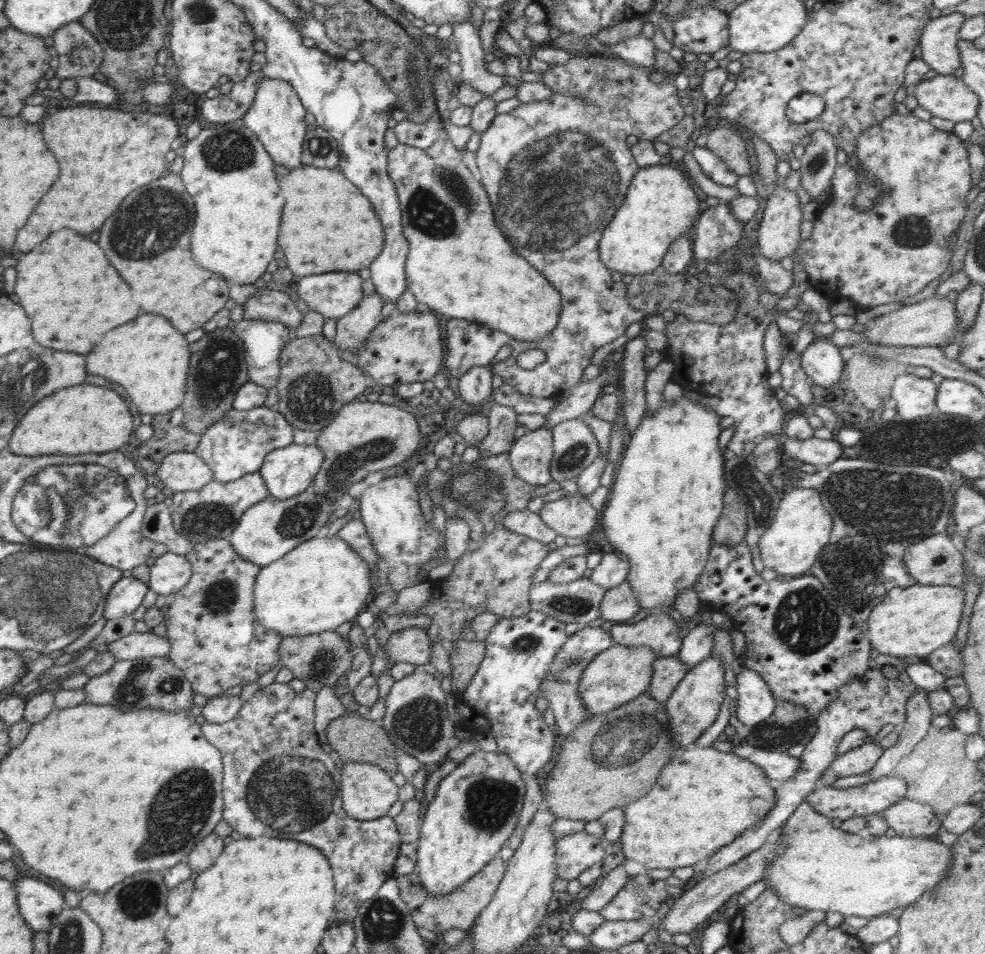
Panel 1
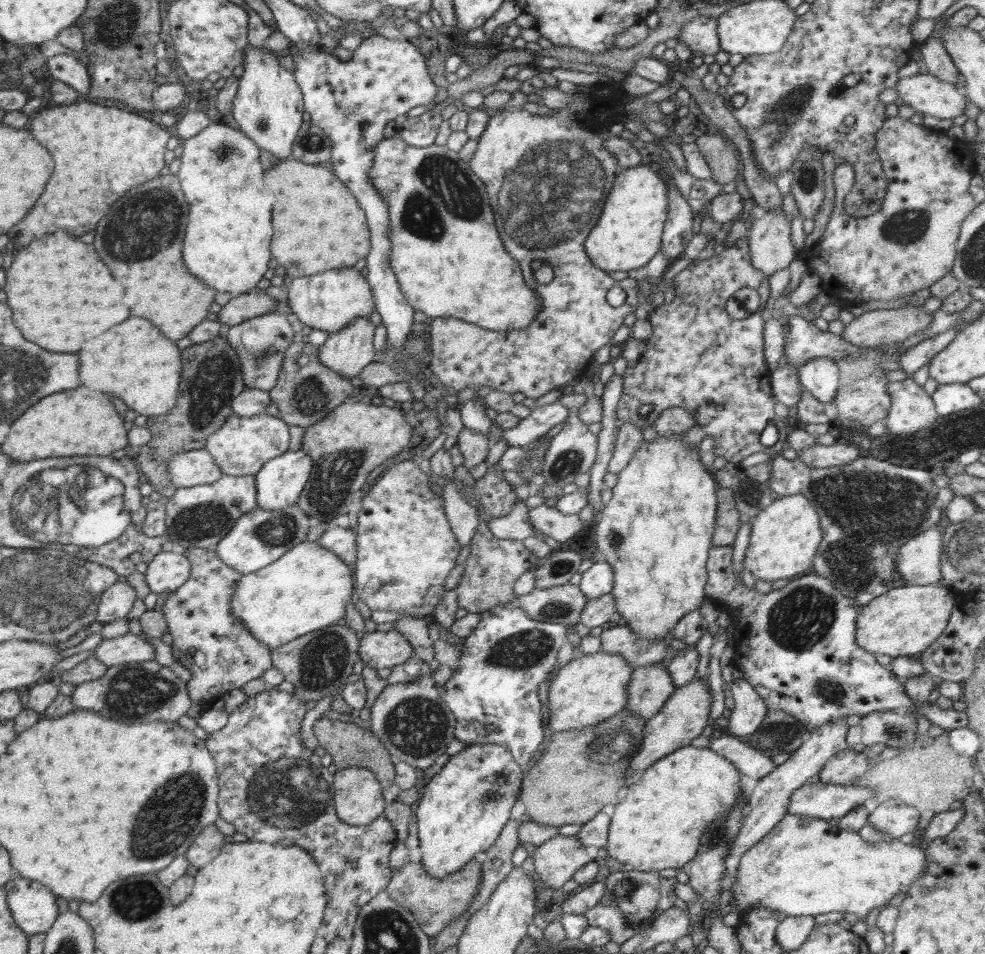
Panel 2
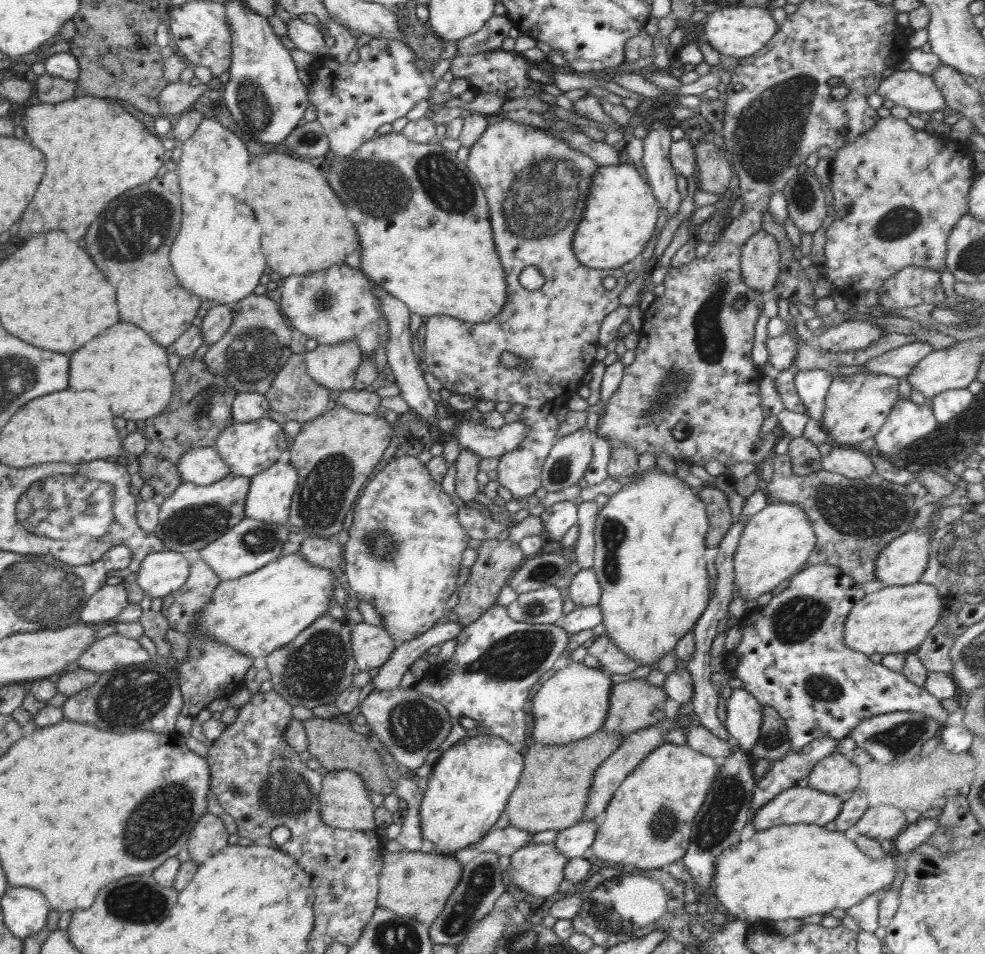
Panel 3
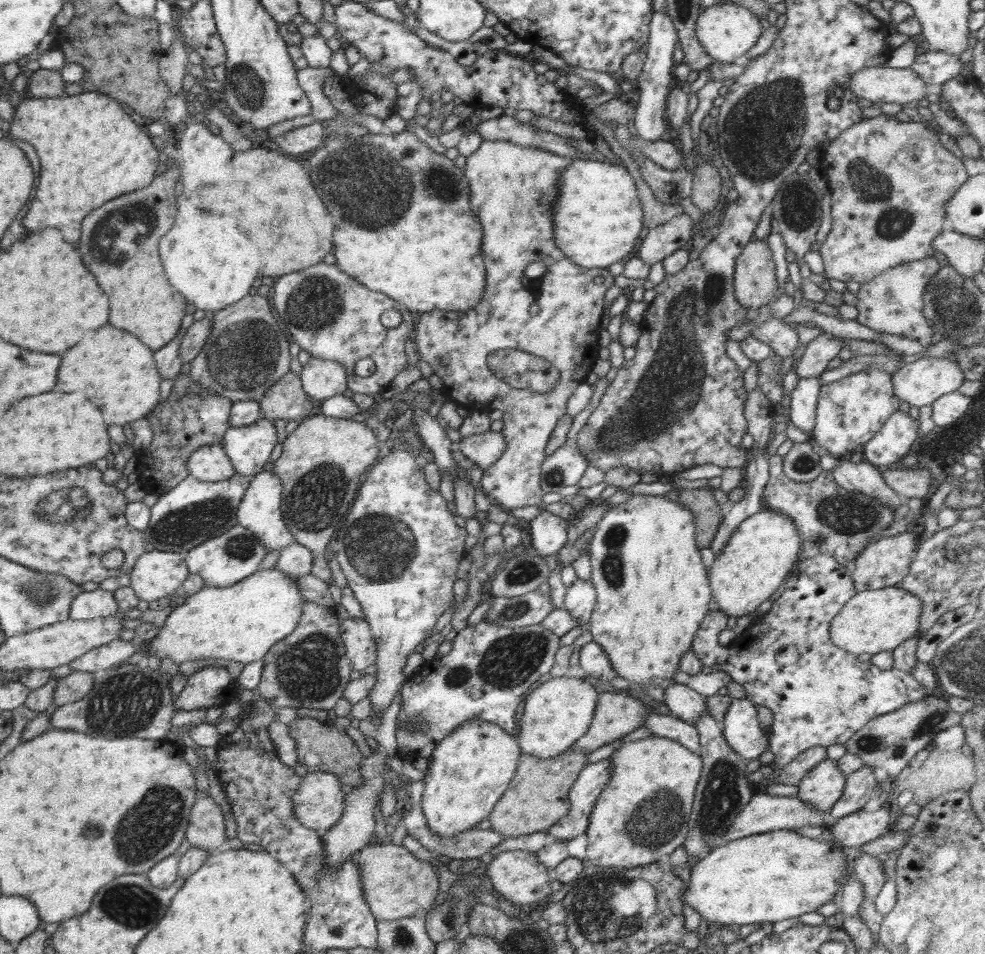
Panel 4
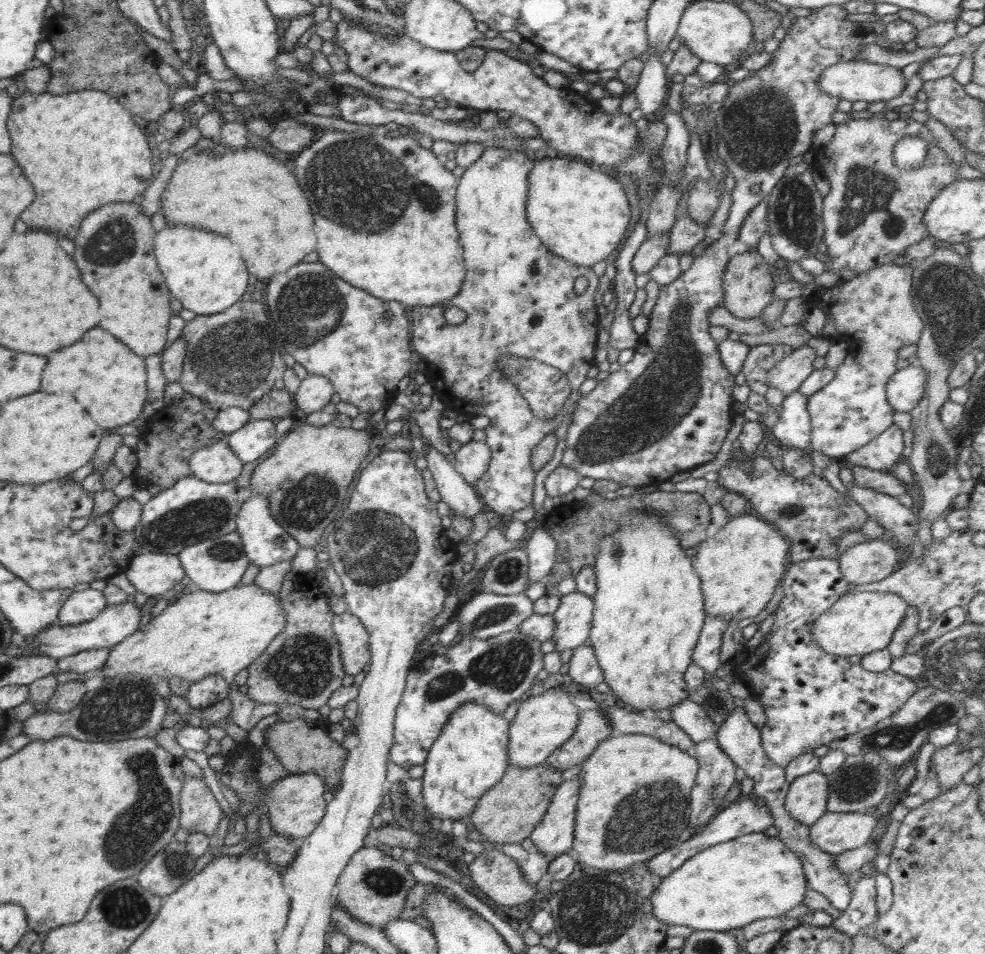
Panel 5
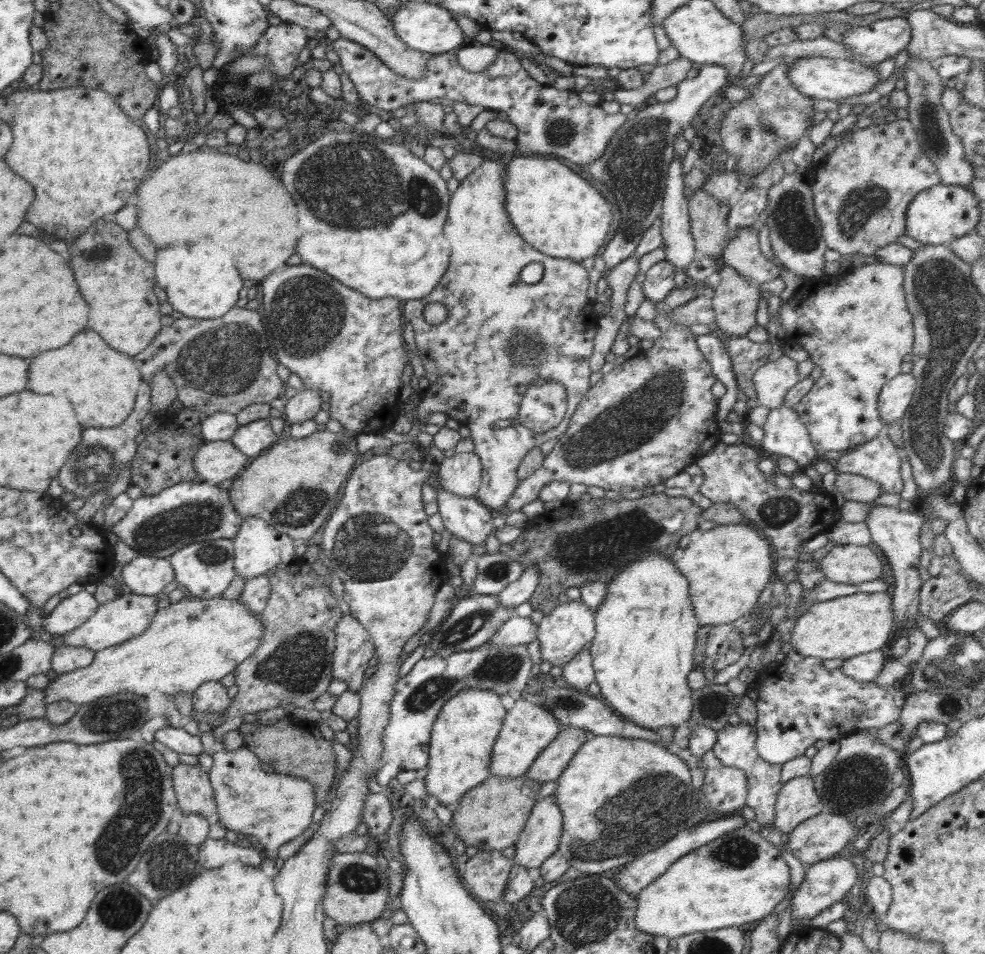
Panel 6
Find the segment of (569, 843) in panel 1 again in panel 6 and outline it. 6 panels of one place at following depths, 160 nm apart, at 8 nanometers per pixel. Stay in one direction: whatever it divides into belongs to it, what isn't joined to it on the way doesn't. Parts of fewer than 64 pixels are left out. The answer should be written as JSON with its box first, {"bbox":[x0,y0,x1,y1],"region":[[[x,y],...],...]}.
{"bbox":[463,850,512,902],"region":[[[500,850],[478,851],[463,864],[463,883],[472,896],[479,901],[492,900],[498,902],[503,900],[504,891],[507,890],[507,882],[512,865],[512,859],[506,858]]]}

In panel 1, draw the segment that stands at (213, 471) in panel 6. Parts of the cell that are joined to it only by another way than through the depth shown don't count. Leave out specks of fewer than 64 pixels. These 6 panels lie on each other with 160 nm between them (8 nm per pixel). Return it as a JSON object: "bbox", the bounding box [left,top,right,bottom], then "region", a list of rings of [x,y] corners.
{"bbox":[153,452,214,495],"region":[[[174,452],[163,458],[153,479],[171,495],[175,492],[200,490],[214,480],[214,474],[197,454]]]}

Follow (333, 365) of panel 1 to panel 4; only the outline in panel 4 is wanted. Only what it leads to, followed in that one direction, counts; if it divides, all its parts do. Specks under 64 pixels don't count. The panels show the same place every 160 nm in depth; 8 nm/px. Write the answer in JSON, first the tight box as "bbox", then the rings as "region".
{"bbox":[259,370,318,422],"region":[[[290,370],[280,380],[276,380],[276,384],[259,400],[264,419],[269,421],[282,419],[300,422],[309,417],[312,408],[318,404],[304,392],[301,375]]]}

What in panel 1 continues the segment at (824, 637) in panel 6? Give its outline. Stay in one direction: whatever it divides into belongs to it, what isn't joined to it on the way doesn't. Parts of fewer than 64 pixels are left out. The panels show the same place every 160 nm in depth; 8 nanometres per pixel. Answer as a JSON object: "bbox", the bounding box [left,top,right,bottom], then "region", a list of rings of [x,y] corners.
{"bbox":[867,582,965,660],"region":[[[917,582],[906,588],[890,589],[867,618],[867,639],[878,653],[898,658],[918,656],[923,660],[933,650],[954,640],[962,618],[964,595],[965,591],[957,586],[922,586]]]}

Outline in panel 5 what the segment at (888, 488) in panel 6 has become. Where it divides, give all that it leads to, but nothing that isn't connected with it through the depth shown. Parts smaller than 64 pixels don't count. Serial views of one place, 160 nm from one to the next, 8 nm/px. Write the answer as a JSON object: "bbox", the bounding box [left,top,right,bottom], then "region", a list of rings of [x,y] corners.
{"bbox":[844,424,903,473],"region":[[[893,424],[866,446],[847,454],[844,460],[852,466],[891,473],[900,461],[903,450],[903,430]]]}

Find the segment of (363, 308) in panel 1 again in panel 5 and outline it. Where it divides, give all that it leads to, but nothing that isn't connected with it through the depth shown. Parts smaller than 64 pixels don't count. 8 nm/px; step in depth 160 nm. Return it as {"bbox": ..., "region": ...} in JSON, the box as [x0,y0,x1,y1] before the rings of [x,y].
{"bbox":[293,374,335,415],"region":[[[308,374],[300,383],[299,389],[293,395],[295,405],[307,415],[322,410],[330,402],[330,397],[335,393],[329,378]]]}

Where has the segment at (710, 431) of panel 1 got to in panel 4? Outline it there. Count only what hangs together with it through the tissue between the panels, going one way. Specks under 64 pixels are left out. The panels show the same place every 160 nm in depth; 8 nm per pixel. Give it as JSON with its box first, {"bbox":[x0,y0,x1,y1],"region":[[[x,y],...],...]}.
{"bbox":[589,495,712,694],"region":[[[632,495],[628,501],[617,504],[615,507],[607,510],[595,527],[595,533],[590,541],[589,555],[591,558],[591,581],[596,589],[596,604],[590,617],[590,634],[592,640],[604,649],[605,655],[609,658],[612,669],[616,675],[630,681],[630,691],[634,694],[644,691],[644,687],[654,685],[664,690],[674,684],[674,675],[679,670],[681,658],[691,649],[691,644],[696,641],[700,623],[706,613],[710,611],[709,605],[712,602],[711,588],[707,577],[707,571],[700,558],[699,548],[696,546],[695,539],[695,518],[692,511],[676,504],[671,500],[660,495]]]}

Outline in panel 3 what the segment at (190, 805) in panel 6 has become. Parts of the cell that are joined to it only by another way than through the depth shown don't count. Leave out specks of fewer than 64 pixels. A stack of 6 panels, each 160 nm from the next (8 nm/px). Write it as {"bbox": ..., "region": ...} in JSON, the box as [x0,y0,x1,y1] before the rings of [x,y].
{"bbox":[185,814,229,864],"region":[[[204,814],[194,825],[185,844],[190,858],[198,864],[228,846],[229,832],[222,820],[212,814]]]}

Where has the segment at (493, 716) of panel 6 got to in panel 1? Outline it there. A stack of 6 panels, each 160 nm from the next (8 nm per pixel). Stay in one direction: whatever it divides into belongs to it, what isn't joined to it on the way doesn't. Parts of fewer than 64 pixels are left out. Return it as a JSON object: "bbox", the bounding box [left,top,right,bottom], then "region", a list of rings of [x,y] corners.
{"bbox":[414,752,525,897],"region":[[[474,752],[444,777],[438,784],[436,796],[429,802],[422,822],[414,861],[421,886],[433,897],[439,897],[459,888],[474,874],[479,873],[495,856],[518,826],[525,797],[525,782],[514,762],[494,752]]]}

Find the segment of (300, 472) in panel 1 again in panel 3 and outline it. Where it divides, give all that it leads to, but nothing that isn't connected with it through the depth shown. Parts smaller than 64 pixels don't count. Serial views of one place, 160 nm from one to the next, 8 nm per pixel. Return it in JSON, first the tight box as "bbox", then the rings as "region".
{"bbox":[245,461,298,524],"region":[[[276,461],[250,479],[245,500],[245,516],[270,524],[285,524],[296,490],[298,471],[291,462]]]}

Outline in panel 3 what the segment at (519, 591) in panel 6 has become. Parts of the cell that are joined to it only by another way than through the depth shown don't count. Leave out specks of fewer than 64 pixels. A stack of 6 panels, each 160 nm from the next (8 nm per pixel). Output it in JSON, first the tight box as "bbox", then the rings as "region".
{"bbox":[539,500,578,540],"region":[[[566,500],[554,503],[548,506],[539,516],[545,528],[545,534],[548,540],[561,540],[564,534],[577,524],[576,513],[578,512],[578,502],[573,500]]]}

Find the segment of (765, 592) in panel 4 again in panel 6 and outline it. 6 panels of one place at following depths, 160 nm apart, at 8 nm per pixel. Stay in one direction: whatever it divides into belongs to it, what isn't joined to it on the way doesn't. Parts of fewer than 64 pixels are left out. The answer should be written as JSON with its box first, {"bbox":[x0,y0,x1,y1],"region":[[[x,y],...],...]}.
{"bbox":[674,521,776,626],"region":[[[747,521],[716,525],[697,533],[688,547],[674,557],[674,563],[688,580],[699,626],[729,623],[748,615],[755,608],[762,590],[776,577],[775,557],[771,544]]]}

